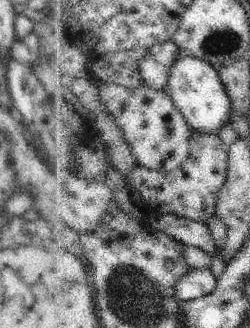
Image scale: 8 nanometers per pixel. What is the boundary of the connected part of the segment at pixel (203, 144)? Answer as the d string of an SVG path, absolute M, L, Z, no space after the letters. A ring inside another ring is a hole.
M195 132L191 147L191 158L182 169L167 175L148 177L148 168L138 166L132 177L132 185L142 195L144 204L158 209L160 215L172 212L176 219L190 218L209 221L217 215L221 189L229 176L229 146L216 134Z

